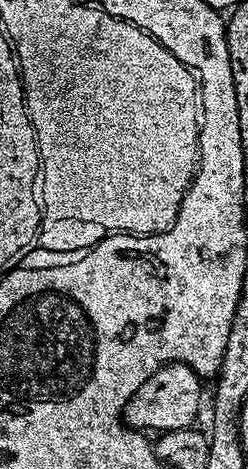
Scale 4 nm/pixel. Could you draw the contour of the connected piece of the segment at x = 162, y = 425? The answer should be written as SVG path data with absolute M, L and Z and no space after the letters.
M169 363L158 368L148 380L133 394L133 398L127 401L123 408L123 423L128 428L142 430L144 433L162 434L169 430L185 430L196 423L199 416L199 407L203 404L204 381L197 375L188 364Z

